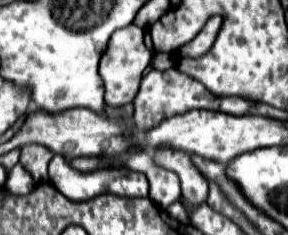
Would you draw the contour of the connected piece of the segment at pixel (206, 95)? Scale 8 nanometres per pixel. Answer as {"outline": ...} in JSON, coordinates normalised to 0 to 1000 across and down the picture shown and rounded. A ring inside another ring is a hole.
{"outline":[[[583,294],[583,302],[521,302],[493,353],[486,353],[486,387],[465,421],[465,523],[479,532],[479,549],[521,549],[542,523],[556,523],[576,498],[597,489],[625,489],[646,481],[660,464],[736,464],[736,472],[771,472],[771,481],[799,481],[799,489],[854,489],[868,472],[882,438],[847,430],[833,413],[750,413],[736,404],[715,370],[694,362],[694,345],[611,302],[611,294]]]}

